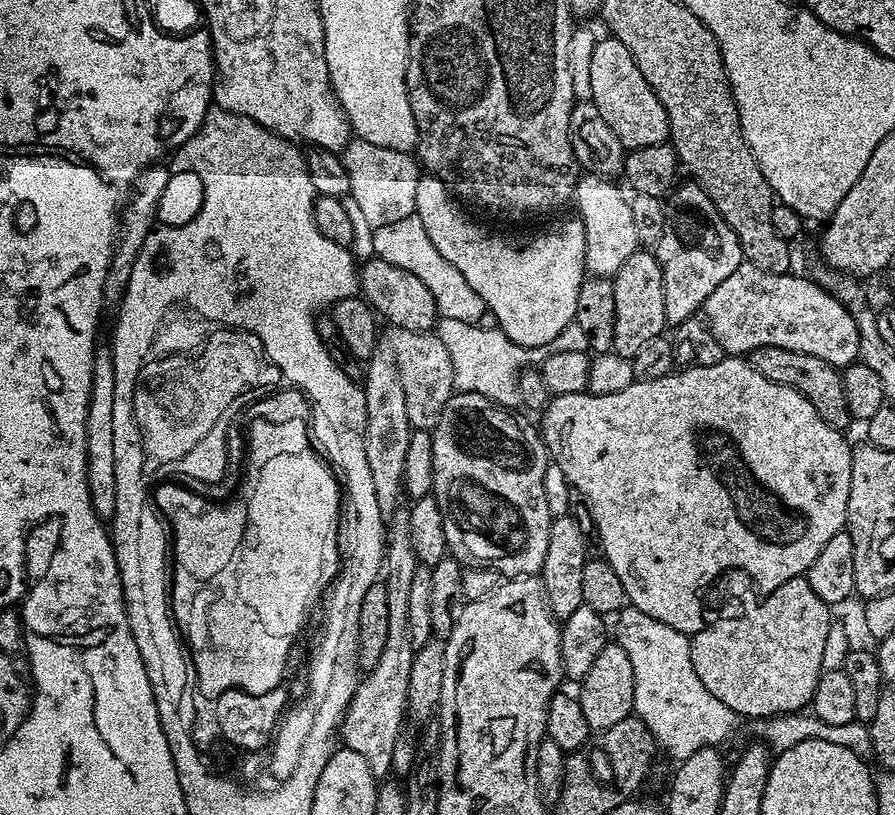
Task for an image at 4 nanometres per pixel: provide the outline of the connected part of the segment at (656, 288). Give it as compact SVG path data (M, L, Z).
M638 250L622 262L622 266L611 277L614 286L614 342L612 351L619 356L636 356L650 338L665 335L666 298L662 295L662 266L655 251Z

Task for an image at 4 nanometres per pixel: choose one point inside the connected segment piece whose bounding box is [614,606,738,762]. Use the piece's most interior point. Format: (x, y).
(683, 716)

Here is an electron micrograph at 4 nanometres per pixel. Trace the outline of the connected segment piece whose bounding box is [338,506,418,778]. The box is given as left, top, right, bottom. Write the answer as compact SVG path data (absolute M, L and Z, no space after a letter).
M400 506L396 513L387 517L386 520L383 566L386 575L382 580L388 595L388 617L390 618L386 629L386 647L382 650L382 658L378 658L378 666L367 669L360 685L354 690L338 729L339 739L344 739L343 747L362 755L377 778L387 777L389 775L387 772L393 771L394 746L405 727L410 666L414 663L414 654L417 650L410 642L408 595L410 595L414 570L417 566L414 546L410 546L410 514L407 507Z

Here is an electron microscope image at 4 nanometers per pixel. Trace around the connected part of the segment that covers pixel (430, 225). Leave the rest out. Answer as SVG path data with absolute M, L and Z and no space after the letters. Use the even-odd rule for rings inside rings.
M431 174L421 175L418 182L418 191L414 194L414 202L416 210L414 215L422 218L422 226L426 226L426 234L430 238L430 242L434 242L434 247L438 249L438 254L442 254L442 258L446 258L446 262L450 262L450 266L454 266L454 270L458 270L458 274L462 274L462 278L466 278L466 283L471 286L475 292L482 298L485 309L493 316L498 327L508 335L514 343L520 344L524 350L530 348L540 348L551 345L554 338L558 338L558 334L562 334L562 330L566 330L568 324L573 323L576 319L576 311L578 310L578 290L580 283L586 278L586 269L584 267L584 259L586 258L586 234L582 222L578 218L572 220L564 220L561 224L556 224L553 228L548 228L545 232L536 232L533 236L528 236L523 240L520 236L503 236L500 232L491 232L488 228L483 228L480 224L475 224L466 213L465 209L458 203L457 197L448 189L448 187L436 176Z

